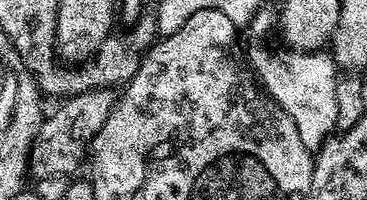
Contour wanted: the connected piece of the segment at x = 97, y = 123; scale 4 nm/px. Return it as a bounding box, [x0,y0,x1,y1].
[28,89,116,180]

